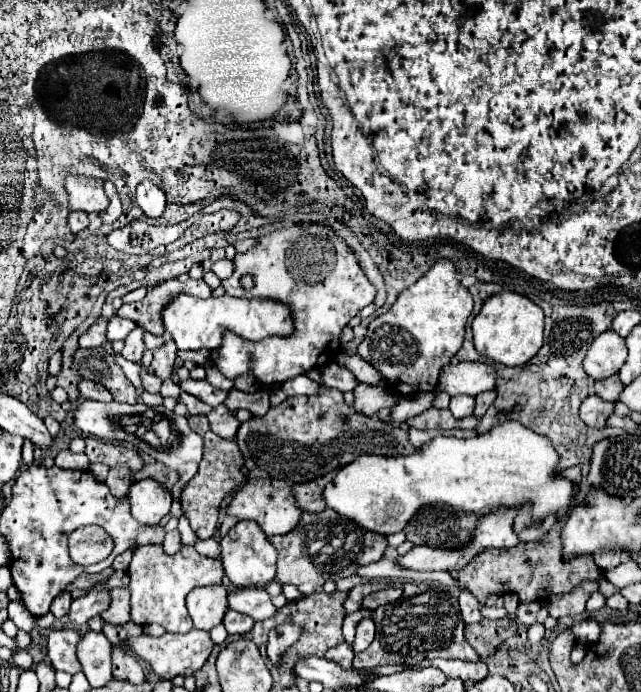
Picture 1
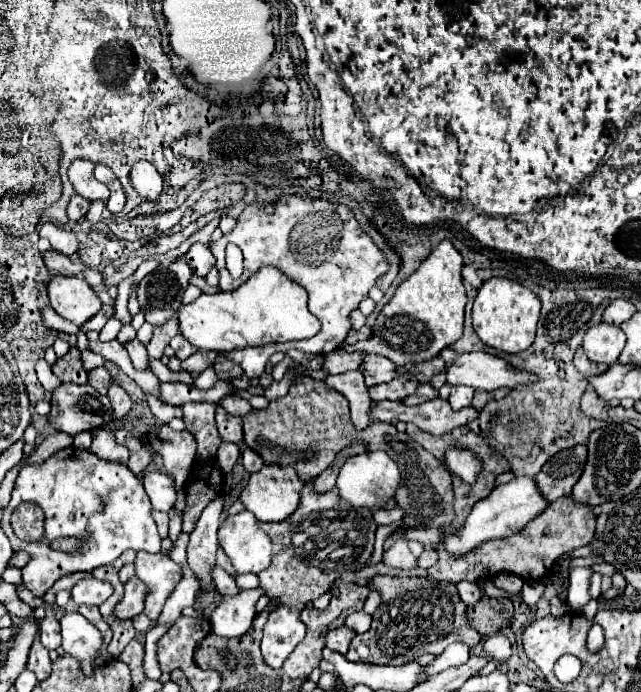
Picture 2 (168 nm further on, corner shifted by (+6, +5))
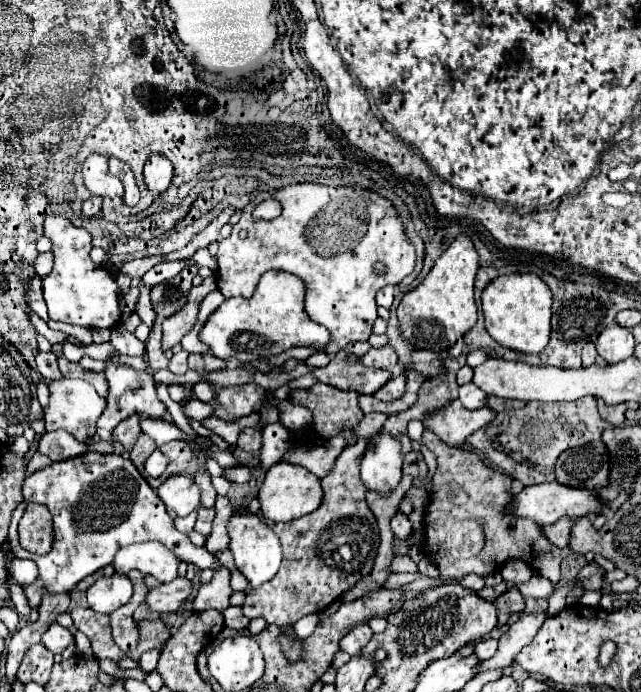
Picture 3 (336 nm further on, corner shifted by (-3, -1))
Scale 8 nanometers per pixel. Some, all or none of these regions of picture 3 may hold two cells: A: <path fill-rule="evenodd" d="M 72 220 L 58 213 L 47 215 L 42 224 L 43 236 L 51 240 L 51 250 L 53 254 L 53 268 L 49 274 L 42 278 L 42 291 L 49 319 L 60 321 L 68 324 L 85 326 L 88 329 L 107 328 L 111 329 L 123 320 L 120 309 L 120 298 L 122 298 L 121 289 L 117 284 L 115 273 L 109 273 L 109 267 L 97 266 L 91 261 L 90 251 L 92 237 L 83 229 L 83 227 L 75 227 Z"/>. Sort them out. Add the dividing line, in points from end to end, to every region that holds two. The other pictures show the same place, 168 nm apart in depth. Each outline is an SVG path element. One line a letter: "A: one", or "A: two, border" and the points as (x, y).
A: one

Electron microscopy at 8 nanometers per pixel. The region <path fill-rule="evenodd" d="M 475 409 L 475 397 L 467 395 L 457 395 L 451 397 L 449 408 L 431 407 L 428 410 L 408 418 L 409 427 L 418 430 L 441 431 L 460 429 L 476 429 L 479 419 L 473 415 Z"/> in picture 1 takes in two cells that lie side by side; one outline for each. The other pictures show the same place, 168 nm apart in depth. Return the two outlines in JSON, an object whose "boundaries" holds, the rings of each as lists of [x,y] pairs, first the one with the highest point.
{"boundaries":[[[[457,395],[451,397],[449,403],[450,413],[454,418],[461,419],[473,415],[475,409],[475,397],[467,395]]],[[[431,407],[428,410],[408,418],[407,423],[409,427],[417,428],[418,430],[434,430],[441,433],[441,431],[460,429],[473,430],[476,429],[479,419],[474,415],[466,416],[465,418],[457,419],[450,413],[449,408]]]]}

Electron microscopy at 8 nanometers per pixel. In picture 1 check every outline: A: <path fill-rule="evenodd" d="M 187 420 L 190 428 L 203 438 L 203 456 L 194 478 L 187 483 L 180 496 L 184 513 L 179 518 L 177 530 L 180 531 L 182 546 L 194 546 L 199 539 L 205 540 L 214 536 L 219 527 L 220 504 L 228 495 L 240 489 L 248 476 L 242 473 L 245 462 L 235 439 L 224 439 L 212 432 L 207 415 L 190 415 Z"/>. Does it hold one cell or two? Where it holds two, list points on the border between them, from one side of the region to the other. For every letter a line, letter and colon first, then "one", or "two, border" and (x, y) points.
A: two, border (183, 516), (188, 520), (191, 530), (199, 538)

